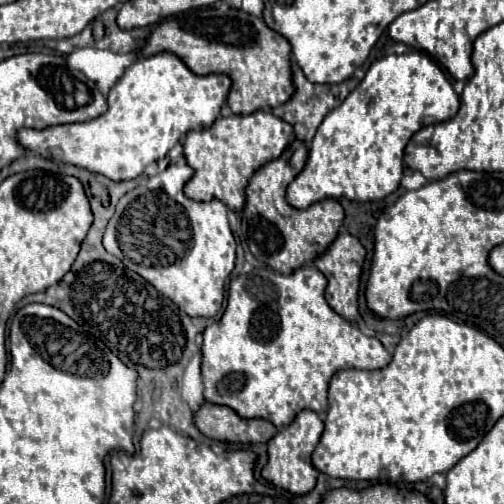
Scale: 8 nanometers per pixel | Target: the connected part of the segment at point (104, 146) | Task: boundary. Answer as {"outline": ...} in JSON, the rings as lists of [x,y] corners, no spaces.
{"outline":[[[161,52],[135,60],[121,82],[107,94],[109,110],[95,120],[61,124],[45,130],[23,128],[17,142],[47,160],[79,166],[113,182],[141,176],[147,164],[163,158],[189,130],[209,128],[229,94],[231,80],[225,74],[193,74],[175,54]]]}

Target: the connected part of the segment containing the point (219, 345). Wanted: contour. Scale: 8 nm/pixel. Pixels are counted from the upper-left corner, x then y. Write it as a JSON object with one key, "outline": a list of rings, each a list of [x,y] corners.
{"outline":[[[301,266],[301,268],[293,270],[291,274],[279,274],[279,272],[271,270],[271,268],[255,268],[249,274],[239,274],[237,278],[233,278],[231,284],[229,284],[227,308],[225,308],[221,320],[215,326],[209,326],[203,332],[203,364],[201,364],[201,372],[203,372],[203,384],[205,384],[205,400],[213,402],[213,404],[229,406],[241,418],[263,418],[263,420],[273,422],[275,428],[285,428],[305,408],[315,410],[315,412],[325,412],[327,410],[327,386],[329,386],[331,376],[337,370],[347,370],[347,368],[377,370],[377,368],[385,368],[391,362],[391,354],[385,350],[385,346],[377,338],[365,336],[359,330],[357,324],[351,324],[349,320],[341,318],[335,310],[329,308],[329,304],[325,302],[325,296],[323,296],[325,294],[325,286],[327,286],[327,280],[315,266]]]}

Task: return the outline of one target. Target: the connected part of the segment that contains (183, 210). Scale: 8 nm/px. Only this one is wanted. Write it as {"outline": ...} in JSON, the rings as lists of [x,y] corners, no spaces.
{"outline":[[[169,164],[161,174],[129,190],[117,204],[113,218],[107,224],[103,246],[117,256],[129,270],[141,274],[161,294],[173,300],[189,316],[215,316],[221,310],[225,280],[235,266],[235,240],[227,222],[227,206],[219,200],[207,204],[195,202],[183,194],[185,182],[191,178],[189,166]]]}

